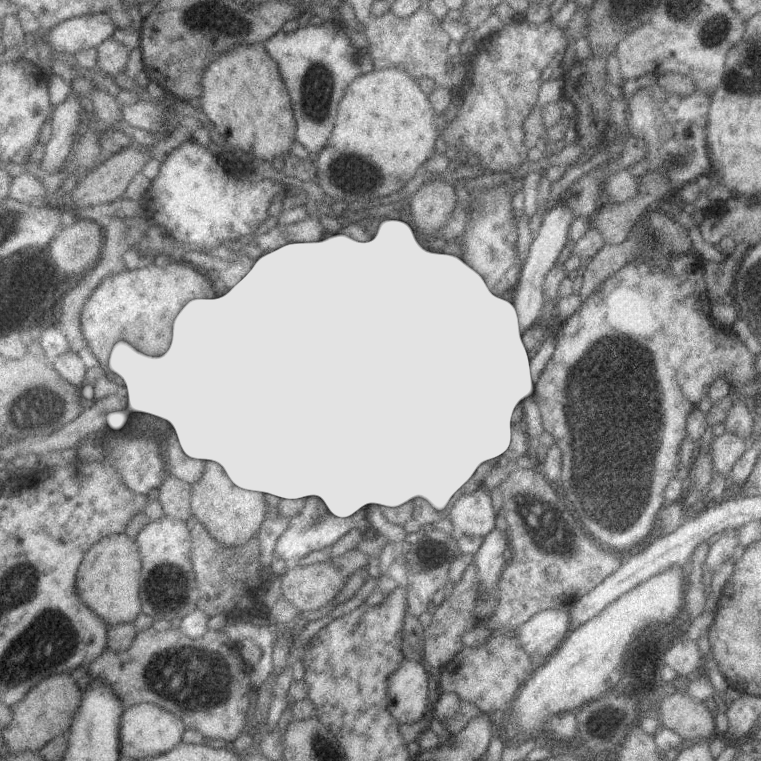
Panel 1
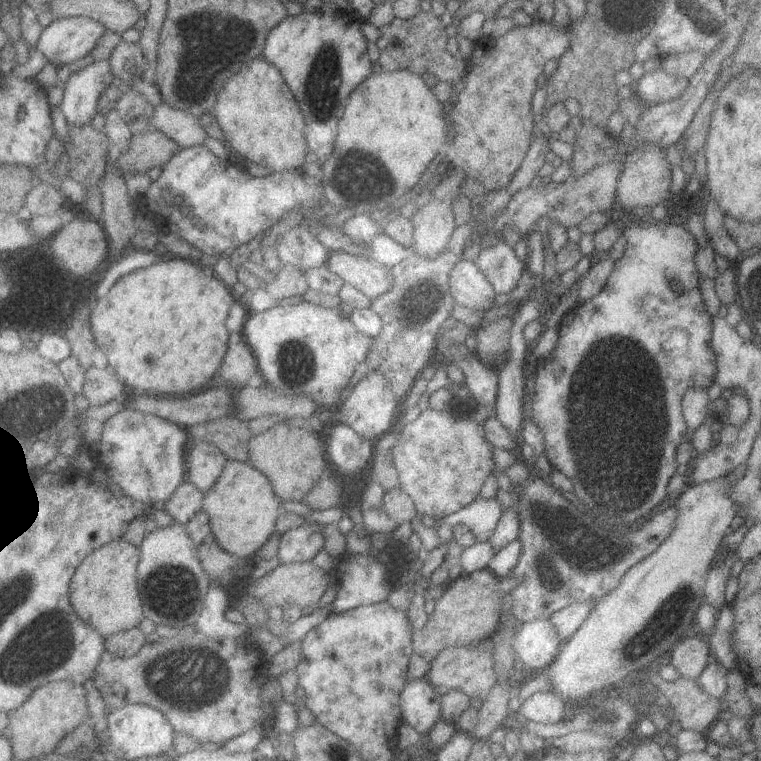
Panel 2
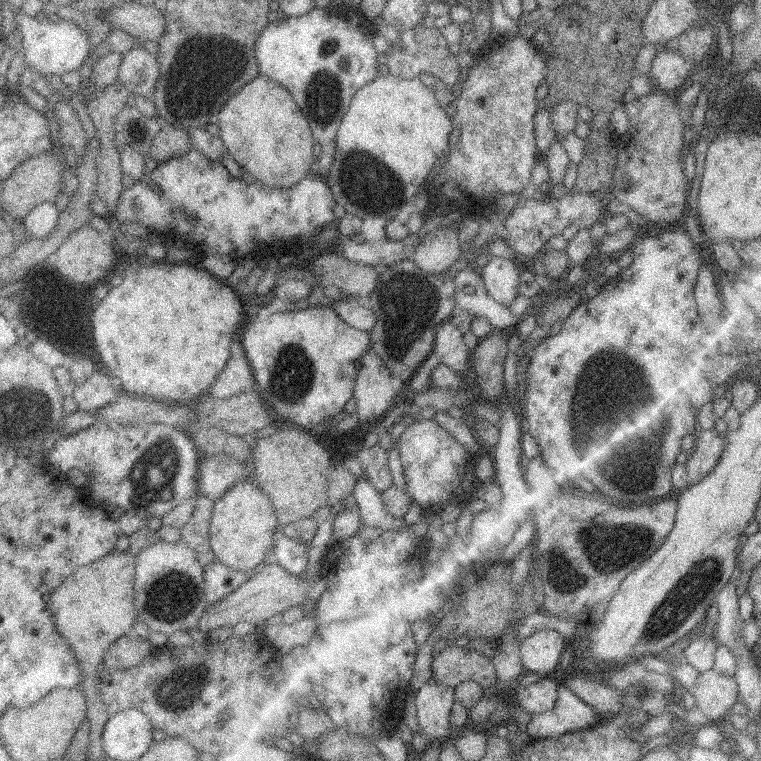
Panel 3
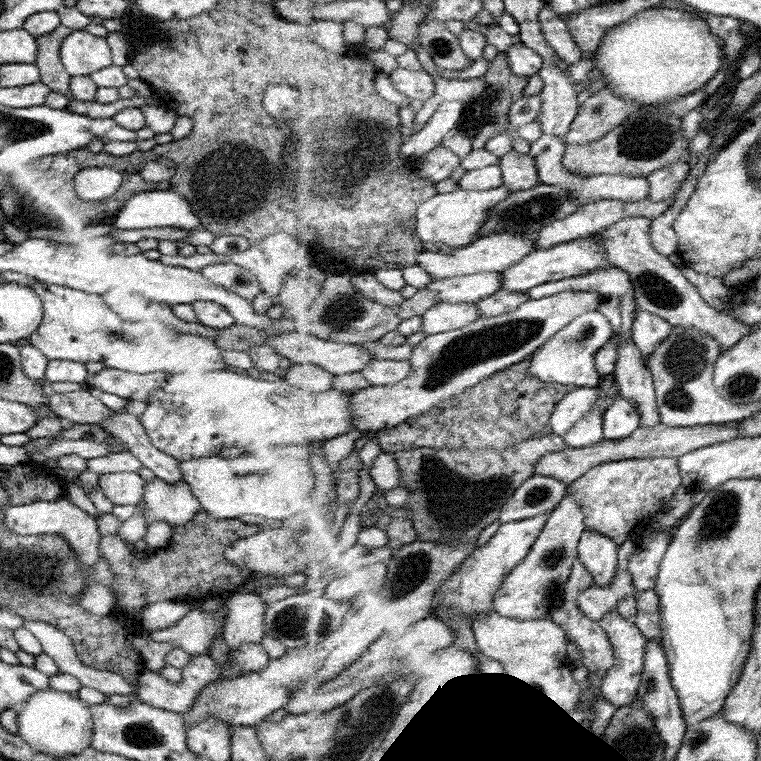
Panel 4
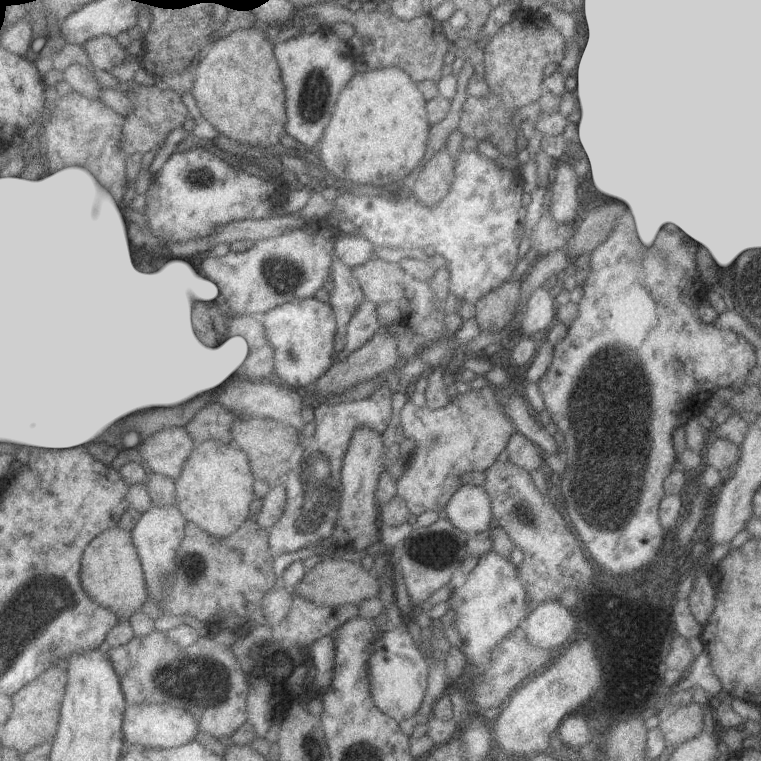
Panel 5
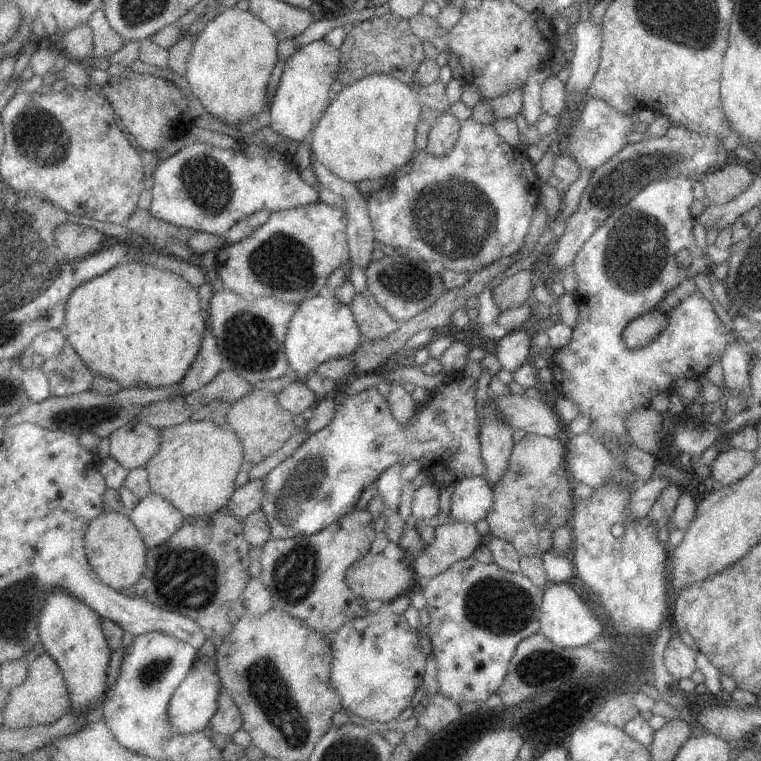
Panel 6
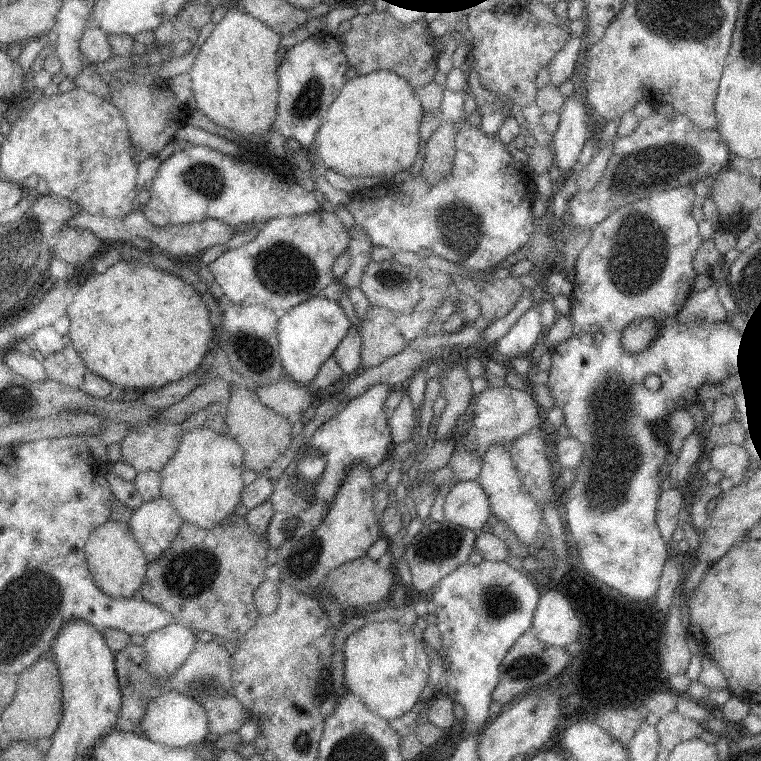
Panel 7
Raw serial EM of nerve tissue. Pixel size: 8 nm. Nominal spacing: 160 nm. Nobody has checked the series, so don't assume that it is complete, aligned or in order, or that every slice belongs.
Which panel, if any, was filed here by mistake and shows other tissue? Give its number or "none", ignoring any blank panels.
4

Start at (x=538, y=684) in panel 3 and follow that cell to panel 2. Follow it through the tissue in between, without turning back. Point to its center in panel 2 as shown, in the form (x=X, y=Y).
(x=544, y=708)

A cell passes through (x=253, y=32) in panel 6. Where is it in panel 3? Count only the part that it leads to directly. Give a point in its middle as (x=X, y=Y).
(x=262, y=128)

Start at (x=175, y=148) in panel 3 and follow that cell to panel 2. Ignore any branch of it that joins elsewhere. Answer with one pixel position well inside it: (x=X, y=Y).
(x=149, y=149)

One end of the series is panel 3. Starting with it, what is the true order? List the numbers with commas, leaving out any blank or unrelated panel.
3, 2, 1, 5, 7, 6

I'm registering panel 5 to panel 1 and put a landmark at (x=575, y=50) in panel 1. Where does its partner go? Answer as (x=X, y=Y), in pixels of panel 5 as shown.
(x=575, y=50)

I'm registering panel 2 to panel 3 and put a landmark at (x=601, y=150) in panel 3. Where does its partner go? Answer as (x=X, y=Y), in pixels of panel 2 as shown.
(x=606, y=145)

